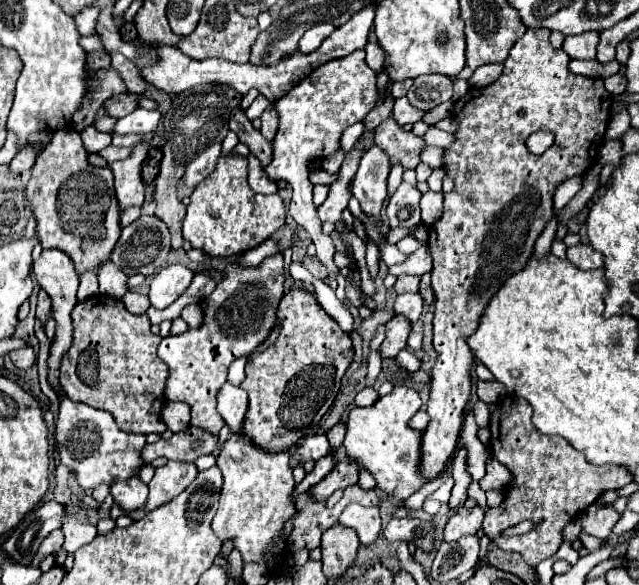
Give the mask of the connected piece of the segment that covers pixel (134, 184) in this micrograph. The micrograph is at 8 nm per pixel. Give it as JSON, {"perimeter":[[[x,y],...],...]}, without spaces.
{"perimeter":[[[139,142],[133,148],[133,154],[127,160],[119,160],[111,164],[115,174],[115,198],[119,202],[119,210],[127,210],[131,206],[143,204],[143,180],[141,180],[141,162],[145,160],[149,150],[147,142]]]}

